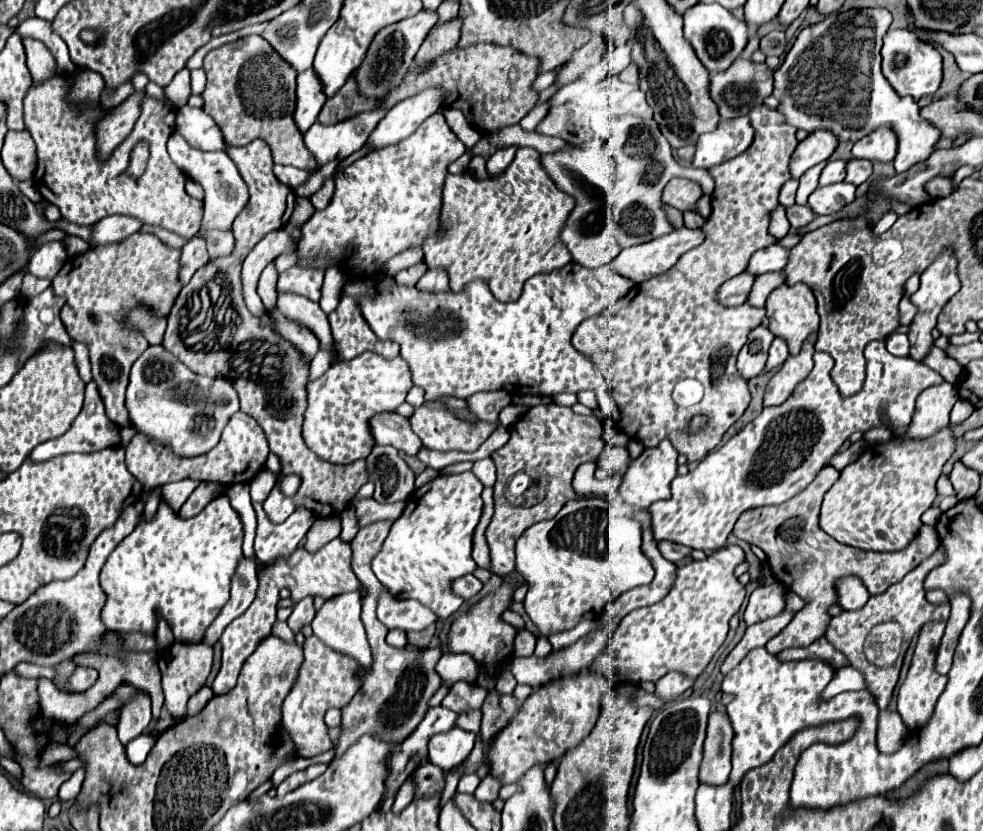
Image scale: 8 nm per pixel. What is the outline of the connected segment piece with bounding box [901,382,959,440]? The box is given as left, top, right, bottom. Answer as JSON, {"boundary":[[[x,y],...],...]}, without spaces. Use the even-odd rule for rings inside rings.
{"boundary":[[[939,384],[923,390],[915,404],[913,420],[905,434],[901,434],[903,440],[921,440],[927,436],[933,436],[935,432],[949,426],[949,412],[953,404],[959,400],[957,386],[955,384]]]}

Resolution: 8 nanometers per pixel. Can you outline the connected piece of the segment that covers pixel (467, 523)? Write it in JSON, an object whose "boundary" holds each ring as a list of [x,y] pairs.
{"boundary":[[[463,472],[463,474],[441,474],[411,494],[411,500],[407,500],[403,514],[397,520],[393,520],[389,536],[371,564],[375,576],[395,598],[415,598],[427,608],[431,608],[439,618],[449,618],[463,606],[463,598],[451,594],[451,580],[471,574],[477,568],[475,560],[471,560],[471,550],[473,550],[473,530],[483,510],[481,490],[483,484],[479,484],[479,478],[473,472]]]}

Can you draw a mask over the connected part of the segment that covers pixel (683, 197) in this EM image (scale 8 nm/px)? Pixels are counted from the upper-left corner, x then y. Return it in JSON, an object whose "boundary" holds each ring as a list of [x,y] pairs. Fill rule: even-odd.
{"boundary":[[[675,178],[667,184],[667,188],[663,190],[663,202],[669,206],[675,206],[677,210],[693,210],[695,202],[701,196],[701,186],[693,180],[685,180],[685,178]]]}

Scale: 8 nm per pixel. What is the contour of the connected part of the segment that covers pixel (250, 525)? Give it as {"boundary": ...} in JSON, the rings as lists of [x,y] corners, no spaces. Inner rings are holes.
{"boundary":[[[235,484],[231,488],[225,490],[225,494],[231,498],[231,506],[239,512],[241,520],[243,520],[243,530],[245,530],[245,540],[243,540],[243,554],[255,558],[253,552],[253,538],[255,538],[255,510],[251,506],[251,498],[249,498],[249,484]]]}

